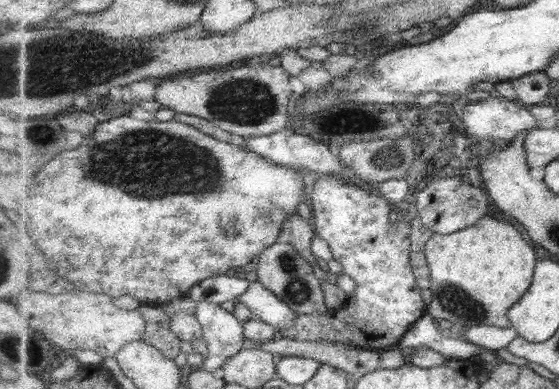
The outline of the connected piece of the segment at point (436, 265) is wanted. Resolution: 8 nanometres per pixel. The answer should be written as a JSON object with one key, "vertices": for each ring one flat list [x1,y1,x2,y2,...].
{"vertices":[[482,218,476,225,466,228,465,230,460,230,459,232,454,232,453,234,434,234,434,236,428,241,426,247,426,256,430,268,430,273,432,275,432,290,436,292,434,296,434,302,431,302,428,305,427,312,430,313,435,319,438,320,449,320,453,324,461,324,465,327,471,326,498,326,500,328,510,328,512,323,509,317,509,310,514,306,514,304,520,302,520,299,529,291,529,288,532,286,533,278,536,271,536,262,540,260,536,258,536,252,534,248,530,246,530,242,508,222,500,222,498,218]]}

